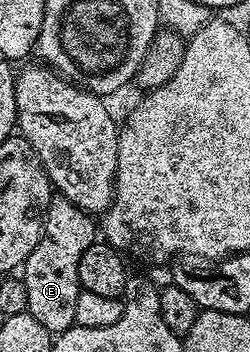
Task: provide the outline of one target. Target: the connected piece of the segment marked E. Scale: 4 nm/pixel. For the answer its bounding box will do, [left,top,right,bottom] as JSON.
[21,192,97,335]

